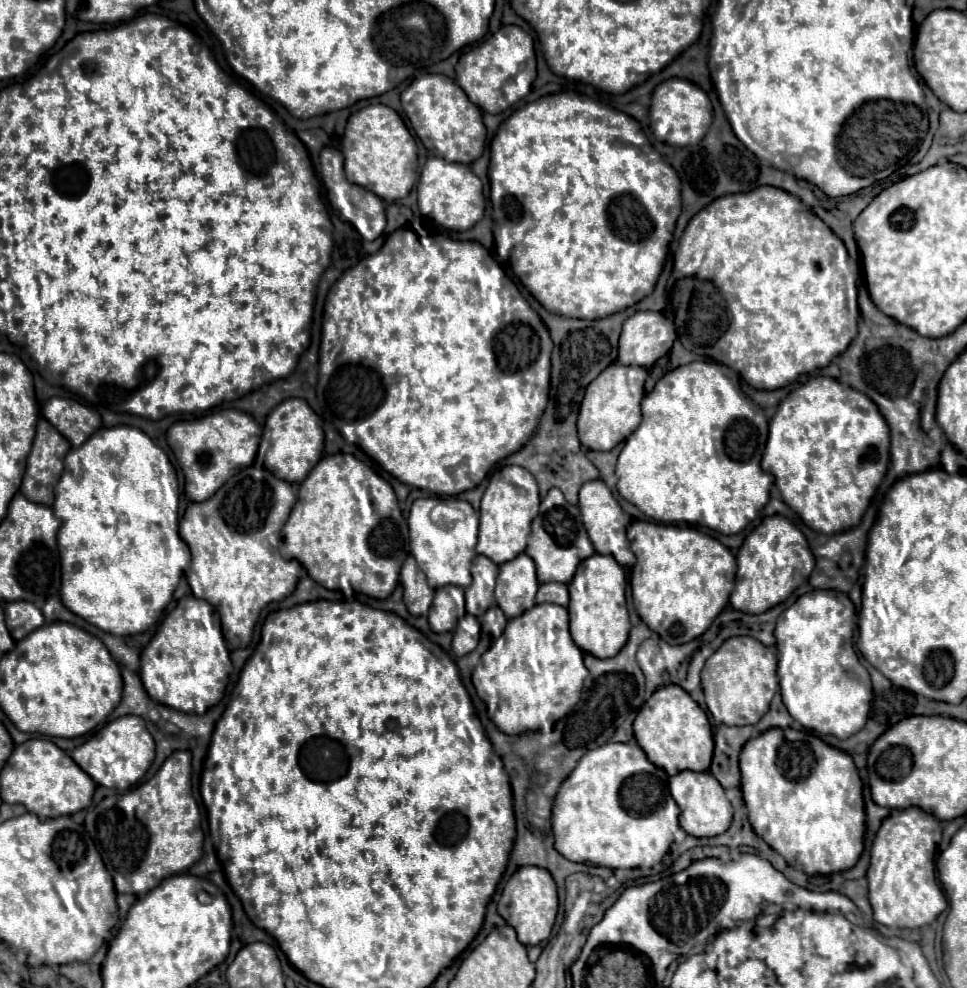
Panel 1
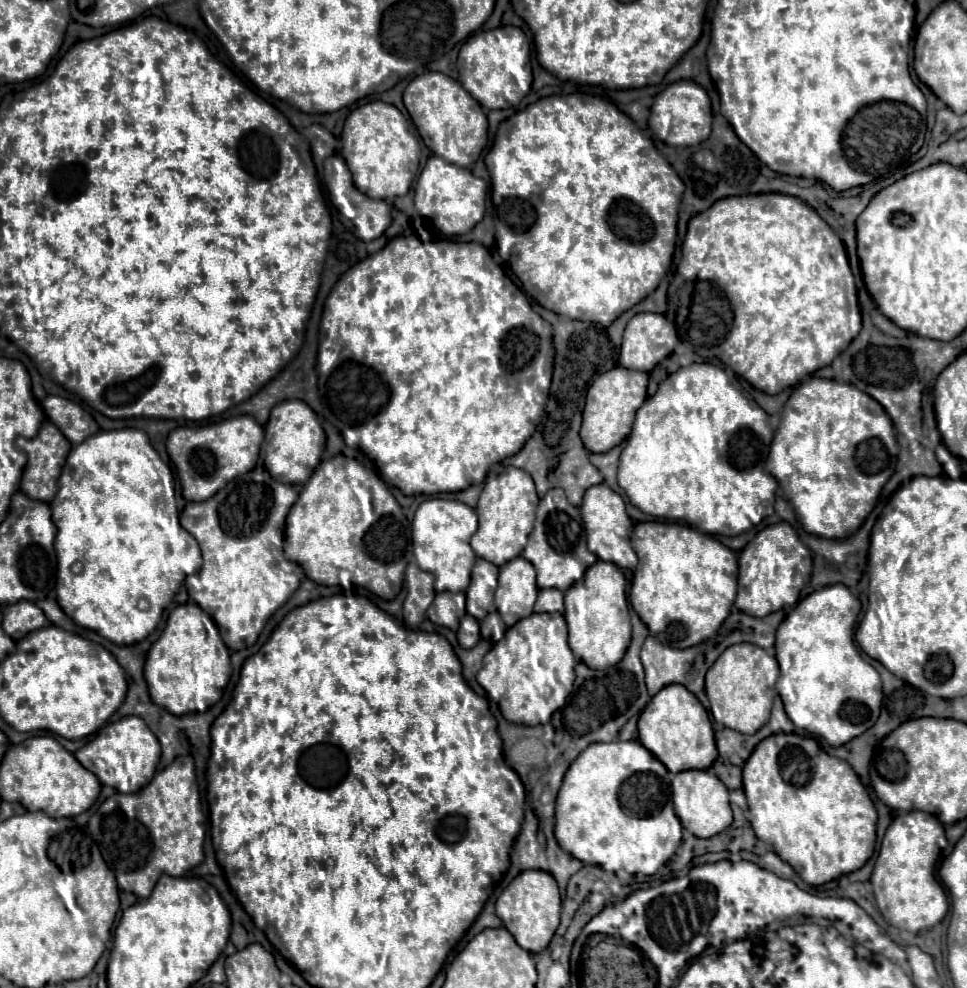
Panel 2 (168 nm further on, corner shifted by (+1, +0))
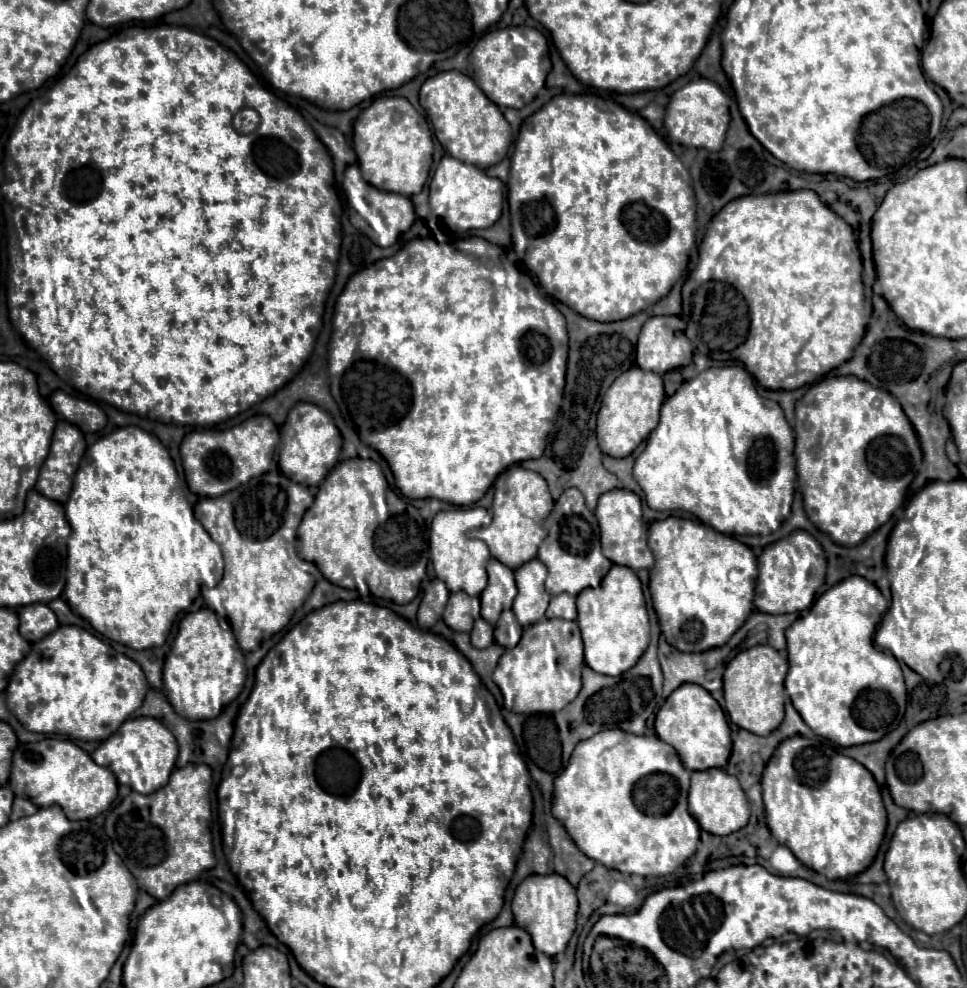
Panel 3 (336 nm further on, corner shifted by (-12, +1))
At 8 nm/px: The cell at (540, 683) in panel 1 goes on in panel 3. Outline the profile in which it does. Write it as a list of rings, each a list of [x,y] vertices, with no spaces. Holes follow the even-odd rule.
[[[552,618],[540,620],[528,626],[516,648],[506,650],[492,674],[494,684],[502,690],[504,704],[510,704],[512,712],[556,712],[570,704],[582,688],[582,638],[576,622]]]

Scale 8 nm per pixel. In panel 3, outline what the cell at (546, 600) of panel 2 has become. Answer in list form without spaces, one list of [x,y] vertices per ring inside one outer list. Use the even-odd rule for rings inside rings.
[[[558,594],[550,600],[550,606],[546,610],[546,618],[564,618],[564,620],[576,620],[576,598],[570,594]]]

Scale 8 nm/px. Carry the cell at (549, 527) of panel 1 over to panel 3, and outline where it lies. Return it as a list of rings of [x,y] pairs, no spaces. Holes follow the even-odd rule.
[[[568,488],[558,498],[554,510],[550,512],[550,530],[546,540],[538,548],[538,560],[546,564],[548,578],[546,590],[550,596],[568,592],[576,596],[584,588],[596,588],[602,578],[608,574],[612,562],[604,558],[600,548],[600,532],[594,514],[586,508],[584,496],[578,488]]]

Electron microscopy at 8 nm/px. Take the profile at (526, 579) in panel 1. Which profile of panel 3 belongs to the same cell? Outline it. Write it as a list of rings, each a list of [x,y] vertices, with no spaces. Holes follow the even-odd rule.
[[[534,558],[524,566],[514,570],[518,594],[514,598],[514,614],[522,626],[530,626],[544,618],[544,612],[550,602],[550,594],[544,590],[546,566]]]

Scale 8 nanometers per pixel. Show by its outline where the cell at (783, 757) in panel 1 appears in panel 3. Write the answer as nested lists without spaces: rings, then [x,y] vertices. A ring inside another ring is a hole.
[[[802,736],[788,738],[766,764],[762,792],[770,832],[788,830],[784,844],[808,868],[836,880],[860,874],[872,864],[884,838],[886,810],[874,776],[854,758],[822,750],[818,742]]]

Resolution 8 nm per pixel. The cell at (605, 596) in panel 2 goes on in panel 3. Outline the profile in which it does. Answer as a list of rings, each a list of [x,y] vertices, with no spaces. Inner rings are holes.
[[[614,564],[598,588],[580,592],[578,626],[584,640],[584,660],[594,672],[618,676],[630,670],[640,660],[650,642],[648,610],[636,572]]]

